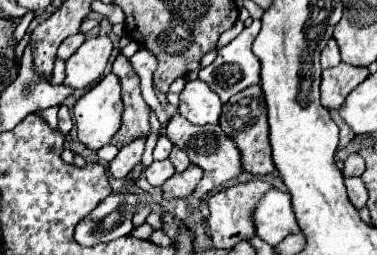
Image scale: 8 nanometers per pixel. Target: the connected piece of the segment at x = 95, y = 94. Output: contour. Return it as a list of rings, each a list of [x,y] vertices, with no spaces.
[[[108,73],[100,83],[96,83],[86,95],[82,95],[74,105],[74,121],[78,129],[78,139],[88,147],[98,151],[108,145],[110,139],[118,133],[122,123],[122,97],[120,97],[120,79],[114,73]]]

